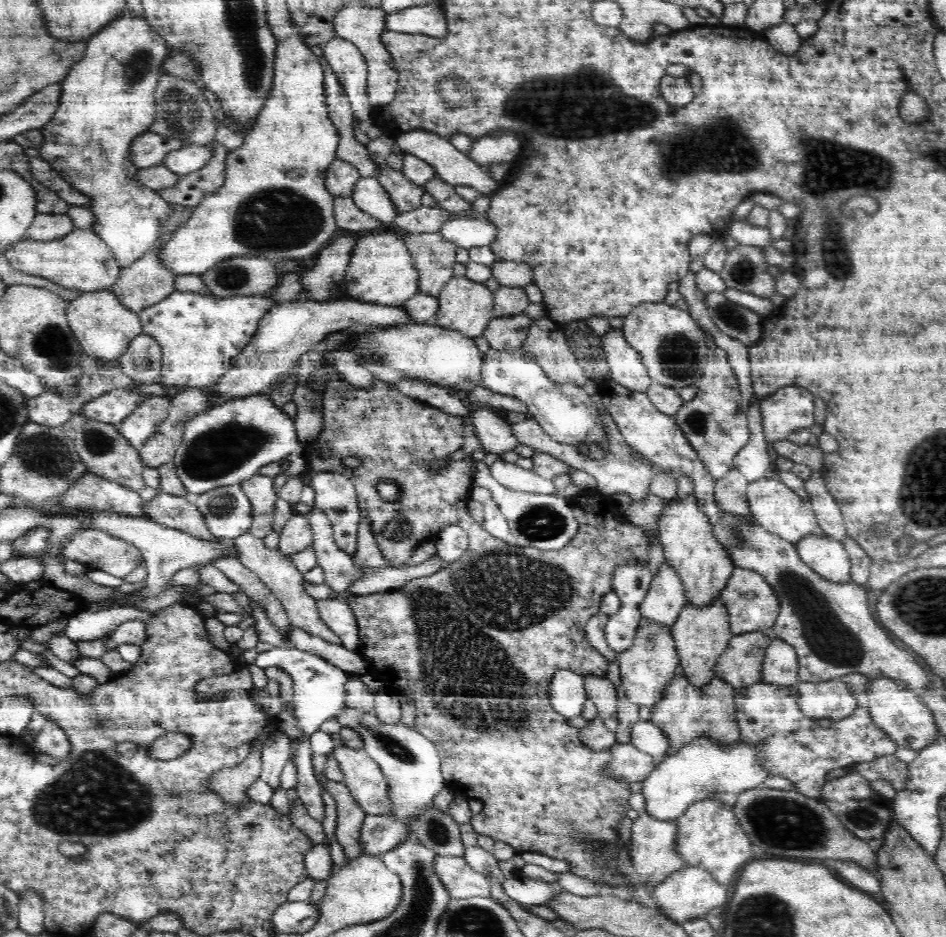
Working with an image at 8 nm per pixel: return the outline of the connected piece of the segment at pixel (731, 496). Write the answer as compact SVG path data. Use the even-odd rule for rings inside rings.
M736 468L727 471L715 481L714 494L722 510L733 511L740 517L753 518L747 499L749 482Z

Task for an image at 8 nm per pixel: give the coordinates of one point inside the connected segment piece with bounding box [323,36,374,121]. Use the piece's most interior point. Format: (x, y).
(345, 58)

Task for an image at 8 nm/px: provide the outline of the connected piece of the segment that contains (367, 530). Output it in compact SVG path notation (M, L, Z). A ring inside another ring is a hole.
M362 518L357 530L357 545L353 561L363 568L391 568L389 562L383 560L382 551L371 530L370 519Z

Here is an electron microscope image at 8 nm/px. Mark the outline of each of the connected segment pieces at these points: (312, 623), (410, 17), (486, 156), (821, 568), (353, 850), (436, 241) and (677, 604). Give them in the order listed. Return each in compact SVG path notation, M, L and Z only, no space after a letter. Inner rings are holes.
M248 532L240 537L232 539L237 559L247 568L258 575L258 578L274 593L274 596L282 603L284 611L287 612L288 619L292 626L296 626L317 638L326 640L329 644L342 646L342 640L330 630L330 627L320 619L320 614L316 605L316 599L312 598L303 587L305 578L303 573L291 561L291 555L284 554L278 549L268 549L262 539L257 539Z
M434 2L387 13L385 30L416 32L438 38L447 33L447 20L443 9Z
M514 133L482 137L474 139L472 152L468 152L467 156L482 168L488 168L494 163L511 164L524 147L524 141Z
M806 536L796 544L797 553L814 572L826 580L850 582L850 557L844 545L832 536Z
M326 777L324 779L324 788L336 801L337 825L335 835L338 843L344 847L346 862L364 855L358 838L367 814L359 808L358 804L355 804L354 797L350 798L350 792L344 790L346 786L342 786L342 783L334 784Z
M391 225L410 252L412 265L419 274L418 292L438 297L443 286L453 277L457 243L446 240L439 232L410 233Z
M666 560L653 575L650 590L642 600L642 617L671 628L687 605L684 583Z

